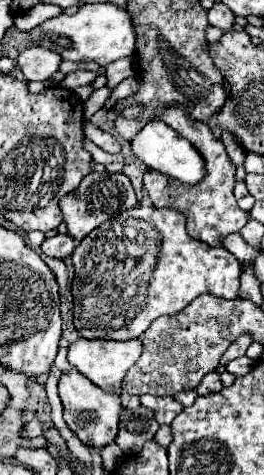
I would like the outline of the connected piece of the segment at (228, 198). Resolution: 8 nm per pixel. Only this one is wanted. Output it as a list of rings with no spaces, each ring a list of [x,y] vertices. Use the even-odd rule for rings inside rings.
[[[164,109],[164,111],[158,111],[160,113],[160,119],[164,123],[168,123],[170,127],[174,127],[184,139],[188,139],[196,149],[198,153],[204,157],[204,163],[206,163],[206,175],[200,183],[196,185],[188,185],[188,183],[182,183],[178,179],[172,179],[160,171],[154,171],[154,169],[148,169],[146,175],[144,175],[144,187],[154,203],[154,207],[172,207],[172,209],[178,209],[186,215],[186,231],[190,237],[198,239],[198,241],[204,241],[208,243],[210,247],[224,247],[222,241],[224,237],[232,235],[232,233],[238,233],[246,223],[248,223],[248,213],[242,211],[234,199],[234,173],[236,173],[236,167],[234,163],[230,161],[230,157],[226,155],[226,149],[222,145],[222,141],[212,135],[212,131],[208,131],[208,125],[206,123],[200,123],[200,121],[194,121],[190,115],[186,115],[182,109]]]

